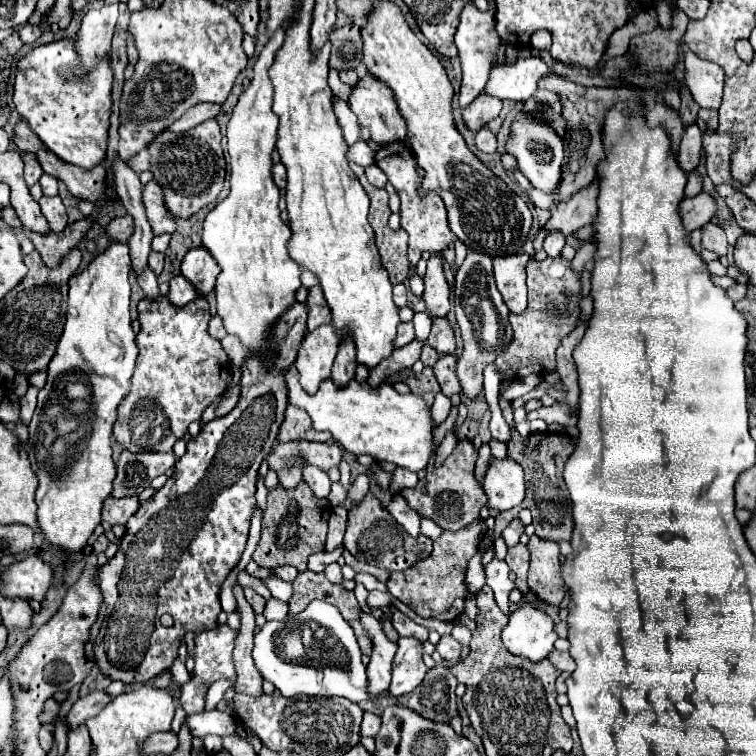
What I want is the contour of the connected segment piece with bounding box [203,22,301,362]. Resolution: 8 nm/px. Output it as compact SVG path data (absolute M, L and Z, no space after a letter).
M287 22L281 26L281 30L275 30L269 42L265 44L263 52L253 64L251 84L247 90L243 90L231 114L231 120L227 124L227 140L229 140L229 156L231 156L231 192L203 220L203 248L213 254L215 262L221 268L221 274L217 276L217 286L215 286L217 314L221 316L227 334L239 336L239 340L249 348L249 352L263 354L269 362L273 362L273 352L269 350L269 342L267 342L269 326L277 320L277 316L281 316L293 304L295 290L301 288L301 280L299 280L301 268L297 266L297 262L289 258L289 252L287 252L287 240L291 236L291 230L281 220L281 212L277 206L279 188L271 176L271 168L273 168L271 152L275 150L279 118L271 110L273 84L267 76L267 70L271 68L275 60L275 52L281 48L285 40L285 28L287 28Z

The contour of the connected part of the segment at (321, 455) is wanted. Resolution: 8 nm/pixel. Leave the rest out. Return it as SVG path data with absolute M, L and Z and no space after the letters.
M293 440L293 442L277 442L267 462L269 470L277 472L279 486L295 488L297 482L303 480L301 472L305 464L315 464L321 470L329 470L331 466L337 466L341 458L343 450L337 442Z

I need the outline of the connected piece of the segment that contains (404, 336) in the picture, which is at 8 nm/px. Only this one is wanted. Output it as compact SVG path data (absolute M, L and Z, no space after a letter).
M401 322L399 324L399 334L395 338L395 346L401 348L401 346L407 346L409 342L415 340L415 332L413 332L413 324L411 322Z

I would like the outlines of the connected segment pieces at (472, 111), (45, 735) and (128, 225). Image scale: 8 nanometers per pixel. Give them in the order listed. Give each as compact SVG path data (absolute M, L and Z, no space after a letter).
M481 92L465 110L463 110L463 120L465 124L477 132L481 126L485 126L489 120L493 120L499 112L501 112L501 100L487 94L487 92Z
M43 724L41 726L39 740L41 740L41 746L43 746L45 752L49 752L51 746L53 746L53 730L55 730L55 724Z
M129 214L121 216L121 218L113 218L111 224L105 228L107 236L117 238L119 242L129 242L129 238L133 236L133 230L135 230L135 224Z

